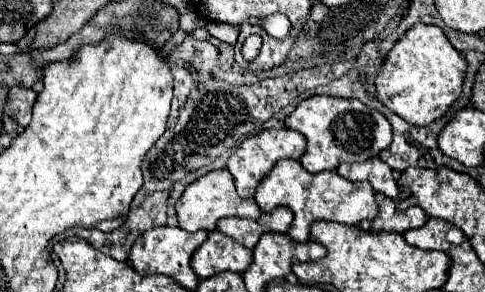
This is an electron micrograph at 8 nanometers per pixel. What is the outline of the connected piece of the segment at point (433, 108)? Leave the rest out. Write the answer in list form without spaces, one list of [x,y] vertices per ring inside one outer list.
[[[415,24],[391,48],[377,80],[377,98],[409,124],[429,126],[441,118],[461,96],[467,74],[467,60],[459,54],[437,26]]]

